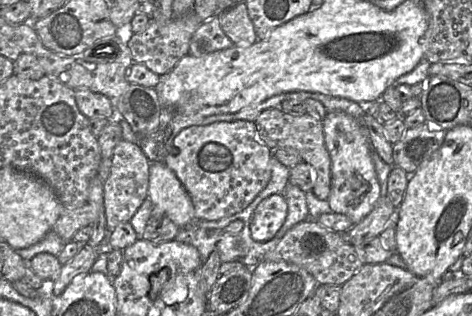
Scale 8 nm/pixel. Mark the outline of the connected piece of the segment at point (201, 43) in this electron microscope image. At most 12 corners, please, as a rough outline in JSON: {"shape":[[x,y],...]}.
{"shape":[[218,16],[200,24],[189,54],[205,54],[232,47]]}

